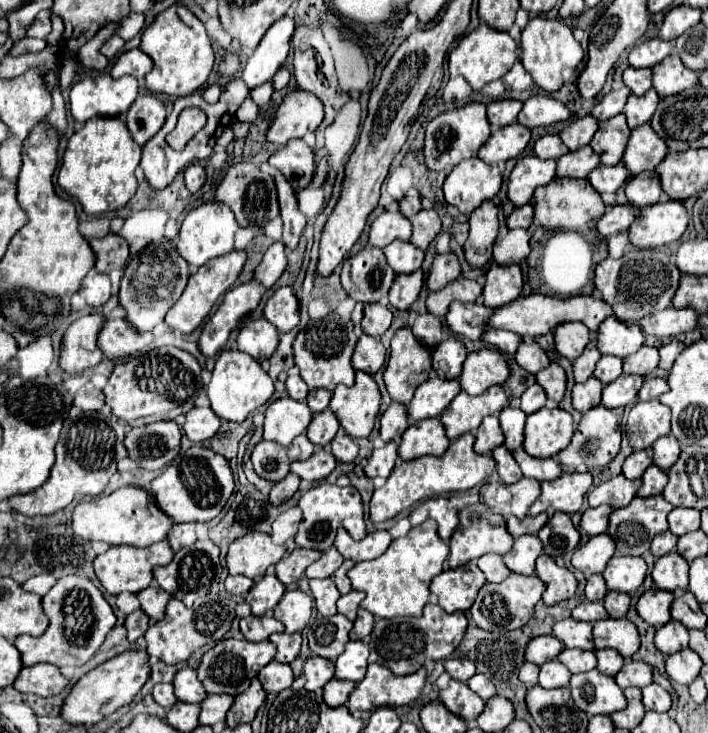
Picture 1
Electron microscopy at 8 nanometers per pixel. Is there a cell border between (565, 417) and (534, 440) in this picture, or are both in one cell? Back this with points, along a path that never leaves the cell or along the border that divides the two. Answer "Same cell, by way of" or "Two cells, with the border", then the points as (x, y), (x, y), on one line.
Same cell, by way of (556, 417), (548, 430), (534, 439)

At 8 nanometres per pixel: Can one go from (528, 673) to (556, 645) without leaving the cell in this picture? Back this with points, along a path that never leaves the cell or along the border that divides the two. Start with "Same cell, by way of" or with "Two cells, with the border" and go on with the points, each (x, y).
Two cells, with the border (526, 661), (532, 662), (534, 665), (540, 667)

